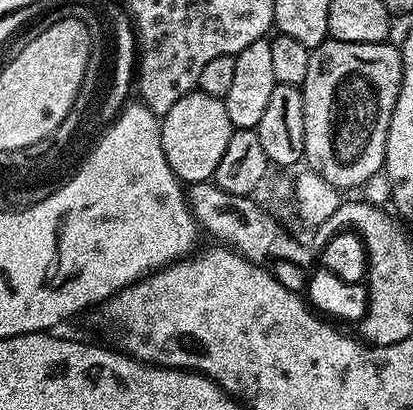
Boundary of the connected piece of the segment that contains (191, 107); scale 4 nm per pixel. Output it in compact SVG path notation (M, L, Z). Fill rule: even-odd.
M199 91L186 94L170 111L162 114L160 138L166 163L175 171L184 183L195 183L215 178L218 162L226 152L226 143L230 143L232 134L230 115L219 97L211 97Z

